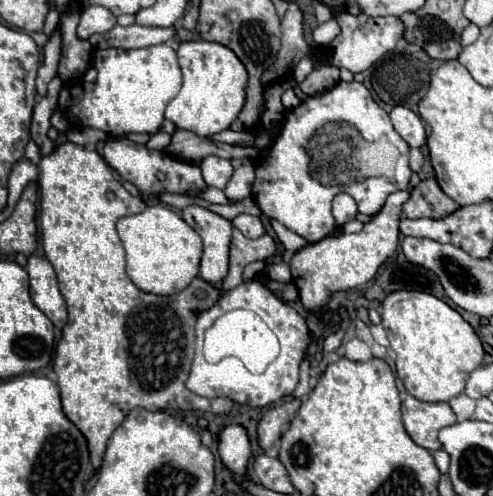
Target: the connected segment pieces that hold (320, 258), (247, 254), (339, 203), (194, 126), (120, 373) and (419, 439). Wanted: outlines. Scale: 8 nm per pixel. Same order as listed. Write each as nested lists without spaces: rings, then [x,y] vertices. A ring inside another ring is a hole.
[[[395,191],[387,197],[383,209],[375,215],[371,223],[365,223],[361,233],[341,235],[341,237],[325,237],[317,243],[311,243],[297,251],[291,259],[291,275],[293,285],[299,291],[301,303],[305,311],[317,313],[327,307],[331,295],[335,291],[347,291],[367,283],[379,269],[379,265],[393,255],[399,243],[399,221],[401,221],[401,205],[409,199],[409,191]]]
[[[233,229],[231,253],[229,253],[229,273],[223,279],[223,291],[231,291],[243,283],[243,269],[253,261],[265,261],[275,255],[275,241],[269,235],[257,239],[245,237],[239,229]]]
[[[339,193],[335,199],[333,199],[333,217],[337,221],[339,227],[343,227],[347,221],[355,219],[357,217],[357,205],[355,205],[355,199],[347,193]]]
[[[203,39],[181,43],[177,55],[183,73],[183,87],[179,95],[167,105],[165,119],[173,121],[177,129],[187,129],[201,137],[213,137],[215,133],[229,129],[245,103],[247,71],[243,63],[229,47]]]
[[[75,143],[59,145],[39,163],[39,187],[39,228],[44,257],[49,259],[57,273],[59,289],[67,301],[69,311],[69,321],[63,327],[55,349],[53,371],[57,373],[63,413],[85,435],[93,471],[101,467],[105,445],[111,433],[131,409],[197,409],[203,413],[229,413],[233,407],[229,397],[203,399],[195,393],[189,393],[185,387],[195,353],[197,315],[205,309],[211,309],[221,299],[221,291],[201,277],[195,277],[181,293],[167,297],[145,293],[133,285],[125,273],[125,249],[117,235],[115,223],[119,217],[141,213],[147,205],[139,197],[127,193],[127,189],[113,177],[111,167],[97,151]]]
[[[407,395],[401,405],[401,411],[403,411],[403,425],[409,437],[417,445],[429,451],[441,449],[443,445],[437,439],[439,431],[443,427],[457,423],[455,413],[449,407],[449,403],[423,403]]]

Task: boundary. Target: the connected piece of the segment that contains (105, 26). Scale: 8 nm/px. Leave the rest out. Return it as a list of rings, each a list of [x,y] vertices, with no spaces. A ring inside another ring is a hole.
[[[89,5],[81,12],[81,21],[77,27],[79,39],[89,39],[95,33],[107,33],[111,27],[115,27],[117,17],[101,5]]]

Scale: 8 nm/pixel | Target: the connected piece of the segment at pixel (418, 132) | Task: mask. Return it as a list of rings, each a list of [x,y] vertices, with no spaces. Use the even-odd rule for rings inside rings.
[[[397,105],[391,111],[391,121],[395,131],[409,143],[409,147],[423,147],[425,145],[425,127],[419,115],[415,115],[411,109]]]

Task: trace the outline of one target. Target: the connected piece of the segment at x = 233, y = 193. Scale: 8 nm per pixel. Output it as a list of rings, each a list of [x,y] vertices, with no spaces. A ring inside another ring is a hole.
[[[243,161],[243,165],[239,165],[233,173],[233,177],[229,179],[227,187],[225,187],[225,195],[229,201],[241,201],[245,197],[251,195],[251,185],[253,185],[253,163],[251,161]]]

